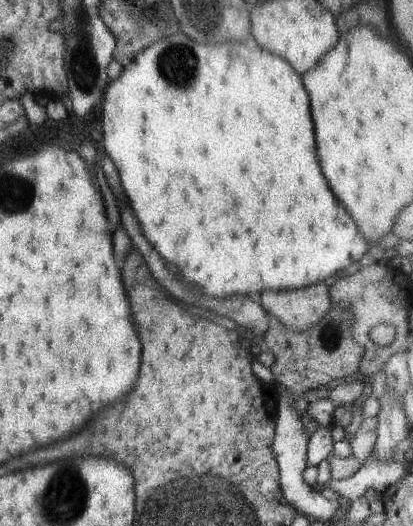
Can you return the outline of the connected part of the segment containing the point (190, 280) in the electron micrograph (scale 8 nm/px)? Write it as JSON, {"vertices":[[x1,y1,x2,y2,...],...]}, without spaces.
{"vertices":[[180,30,178,33,159,39,150,47,142,50,126,66,116,81,107,85,102,102,102,135,104,135,104,151,114,163,124,195,130,201,130,207,136,215,140,229,154,249,176,269,180,271,188,285,198,285,208,297,236,297,236,295,252,295,262,291,278,291,278,289,301,290,320,282,330,282,342,273,348,265,362,259,369,249,367,241,356,229,352,217,344,211,344,207,332,195,314,147,314,131,308,107,308,93,302,87,300,77,292,71,292,66,277,55,261,50,250,39,250,47,236,43,236,53,230,53,230,45,200,45]]}

